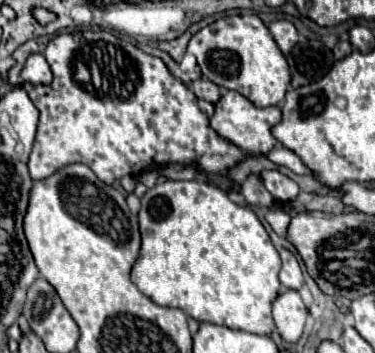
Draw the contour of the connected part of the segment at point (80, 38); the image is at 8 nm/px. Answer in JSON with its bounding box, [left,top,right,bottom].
[24,32,246,184]

